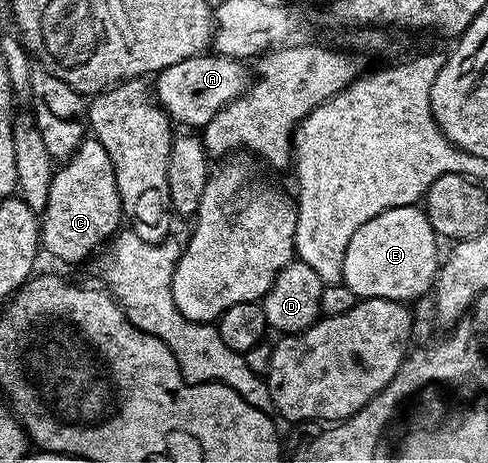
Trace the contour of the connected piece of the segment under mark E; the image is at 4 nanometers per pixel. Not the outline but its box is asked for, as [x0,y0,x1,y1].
[343,205,441,302]

